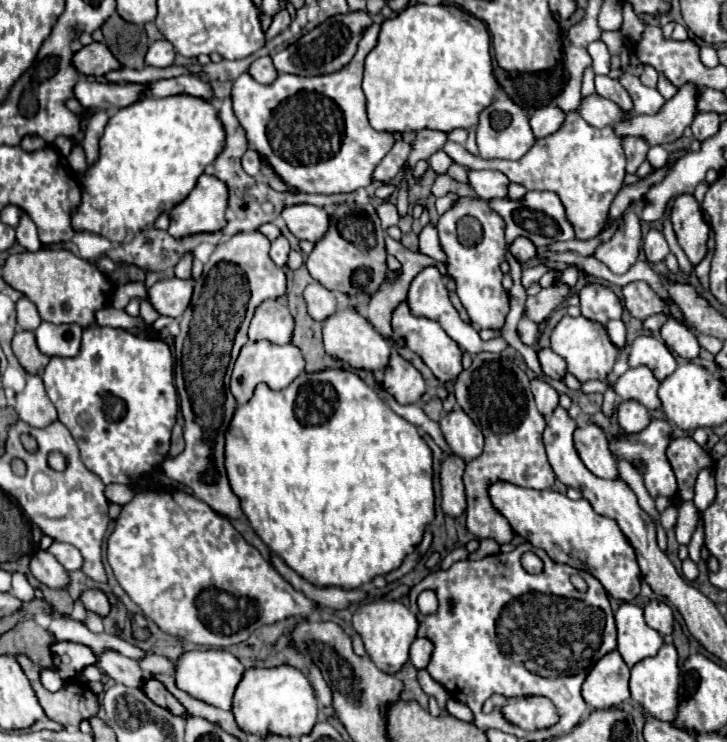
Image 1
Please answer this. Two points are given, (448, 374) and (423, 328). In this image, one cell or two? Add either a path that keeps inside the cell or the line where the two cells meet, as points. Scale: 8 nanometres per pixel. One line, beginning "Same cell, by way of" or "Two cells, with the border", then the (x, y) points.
Same cell, by way of (432, 352)

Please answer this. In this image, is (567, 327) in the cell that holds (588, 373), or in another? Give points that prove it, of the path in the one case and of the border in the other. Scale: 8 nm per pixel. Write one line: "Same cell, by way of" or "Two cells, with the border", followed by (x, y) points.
Same cell, by way of (582, 348)

